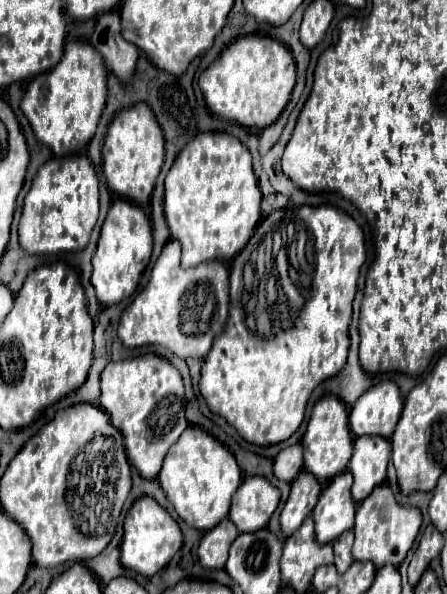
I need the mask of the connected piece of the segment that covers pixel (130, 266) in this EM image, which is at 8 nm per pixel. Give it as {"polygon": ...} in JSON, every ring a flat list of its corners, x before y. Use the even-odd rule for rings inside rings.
{"polygon":[[123,198,115,200,101,228,97,252,93,256,91,284,95,288,99,306,107,308,111,304,121,302,123,298,129,298,135,292,139,278,149,264,151,250,153,250,153,242,151,242,151,224,147,214,129,200]]}

